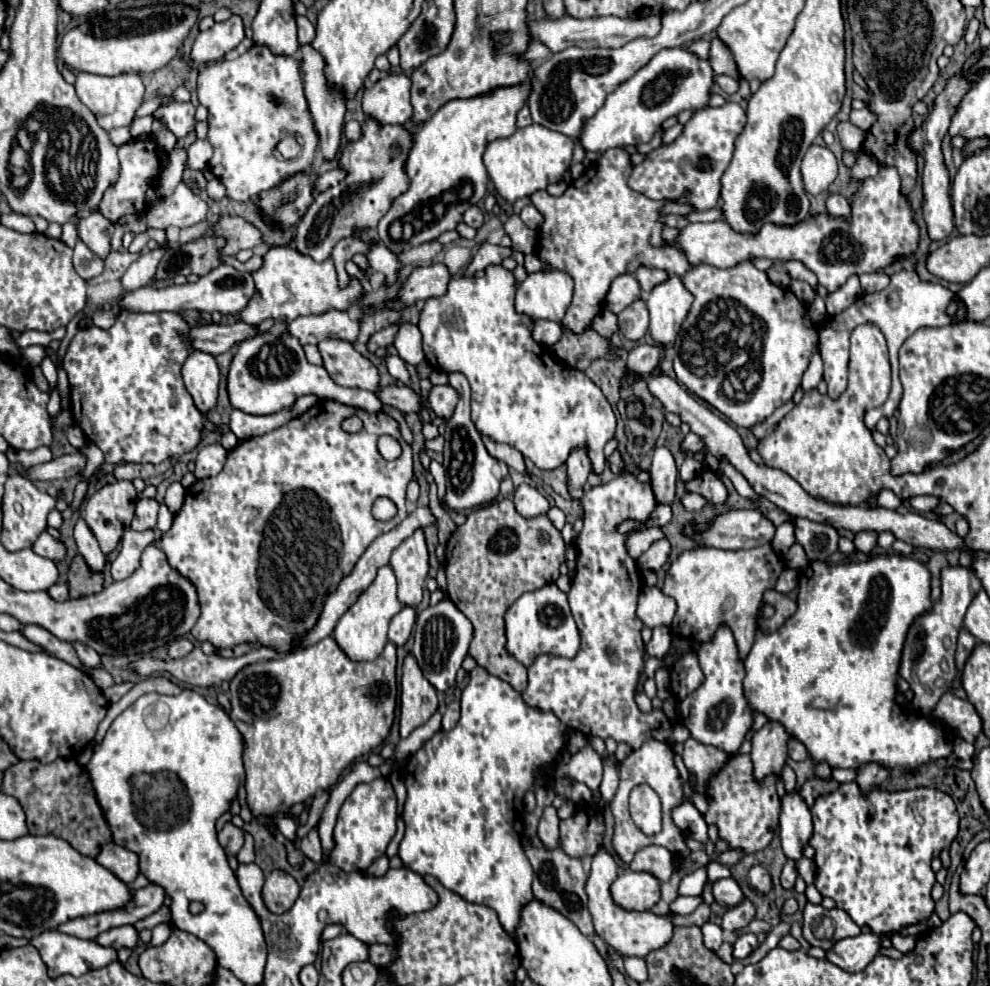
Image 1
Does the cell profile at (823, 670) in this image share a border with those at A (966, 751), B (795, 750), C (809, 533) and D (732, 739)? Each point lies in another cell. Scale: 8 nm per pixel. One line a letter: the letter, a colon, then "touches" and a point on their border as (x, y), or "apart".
A: touches (952, 747)
B: touches (801, 743)
C: touches (818, 560)
D: touches (743, 689)

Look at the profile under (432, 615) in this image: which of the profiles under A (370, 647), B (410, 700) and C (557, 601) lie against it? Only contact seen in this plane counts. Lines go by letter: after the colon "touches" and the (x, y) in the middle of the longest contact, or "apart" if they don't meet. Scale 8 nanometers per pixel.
A: apart
B: touches (422, 673)
C: apart

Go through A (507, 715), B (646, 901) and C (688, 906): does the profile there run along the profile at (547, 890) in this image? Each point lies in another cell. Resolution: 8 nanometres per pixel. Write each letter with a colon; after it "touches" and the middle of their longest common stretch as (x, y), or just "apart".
A: touches (532, 878)
B: apart
C: apart

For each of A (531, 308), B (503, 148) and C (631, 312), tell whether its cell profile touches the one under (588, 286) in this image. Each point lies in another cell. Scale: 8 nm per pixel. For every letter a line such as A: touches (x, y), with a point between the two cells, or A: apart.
A: touches (573, 287)
B: touches (537, 190)
C: apart

